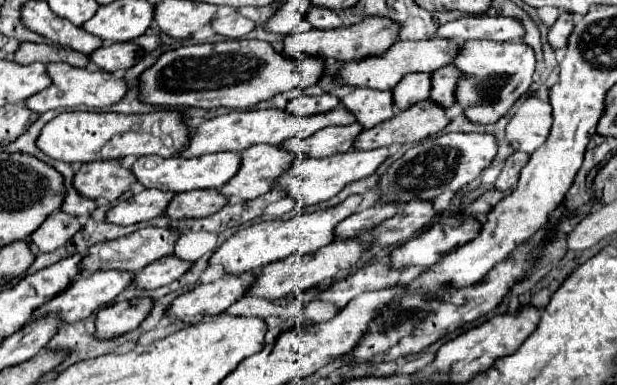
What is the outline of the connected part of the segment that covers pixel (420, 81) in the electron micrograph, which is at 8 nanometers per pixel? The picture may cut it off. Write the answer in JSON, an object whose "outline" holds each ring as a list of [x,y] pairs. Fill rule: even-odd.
{"outline":[[[426,72],[406,74],[396,84],[396,88],[392,90],[392,94],[394,94],[394,106],[400,108],[400,110],[406,110],[414,102],[428,100],[430,86],[432,86],[432,74],[426,74]]]}

